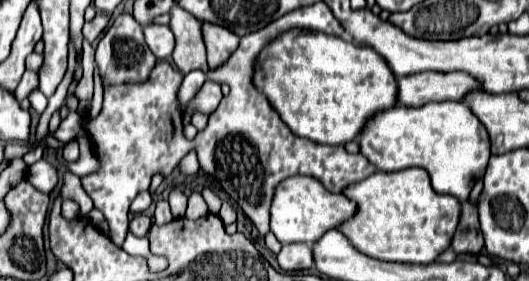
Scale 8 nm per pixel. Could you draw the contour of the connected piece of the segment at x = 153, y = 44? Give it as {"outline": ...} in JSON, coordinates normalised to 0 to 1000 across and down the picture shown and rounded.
{"outline":[[[301,85],[274,93],[270,121],[274,121],[278,164],[297,199],[297,214],[316,214],[323,199],[331,142],[327,142],[327,114],[316,93],[301,93]]]}

